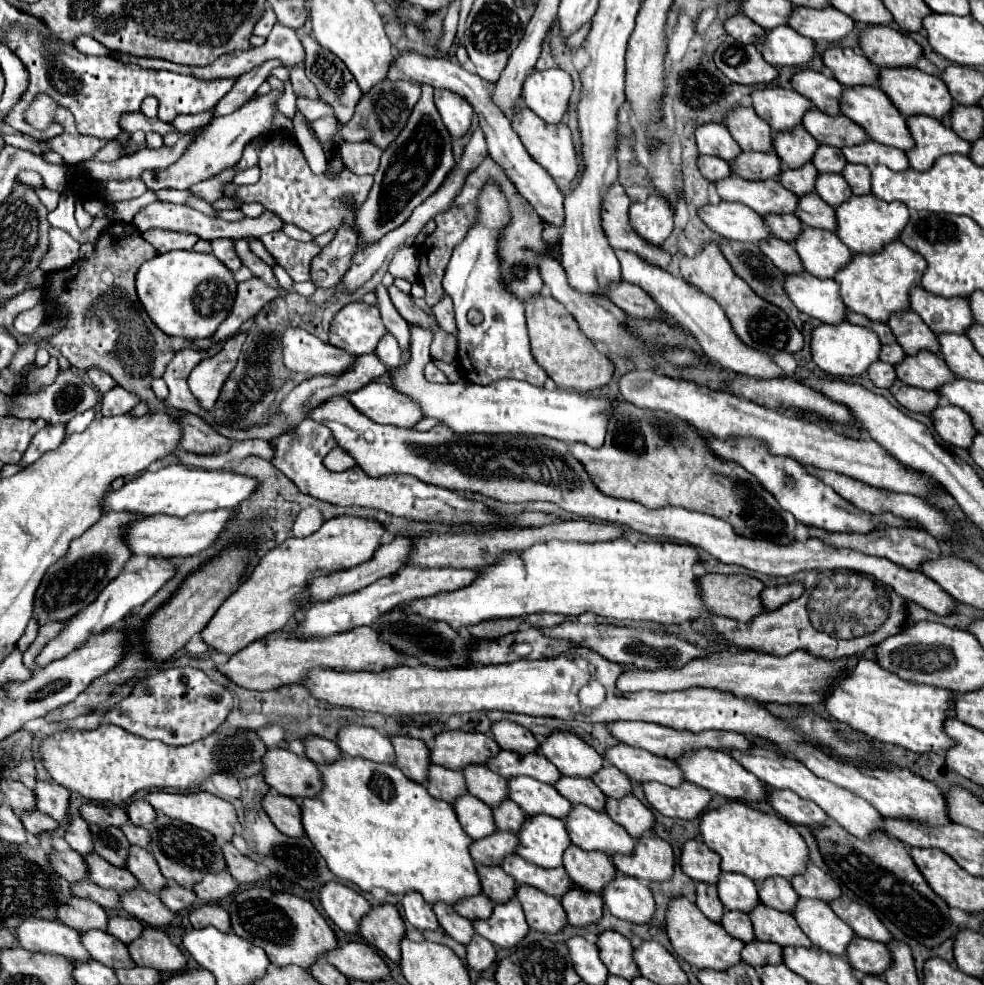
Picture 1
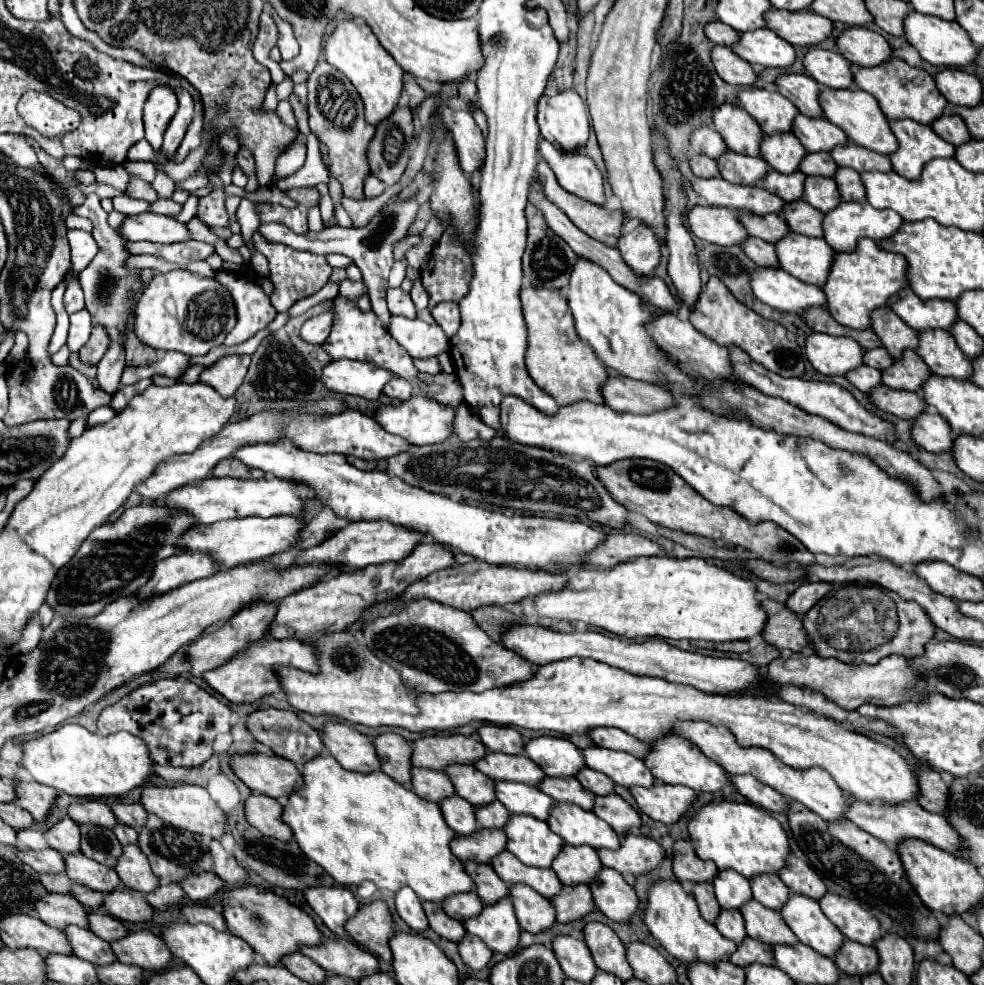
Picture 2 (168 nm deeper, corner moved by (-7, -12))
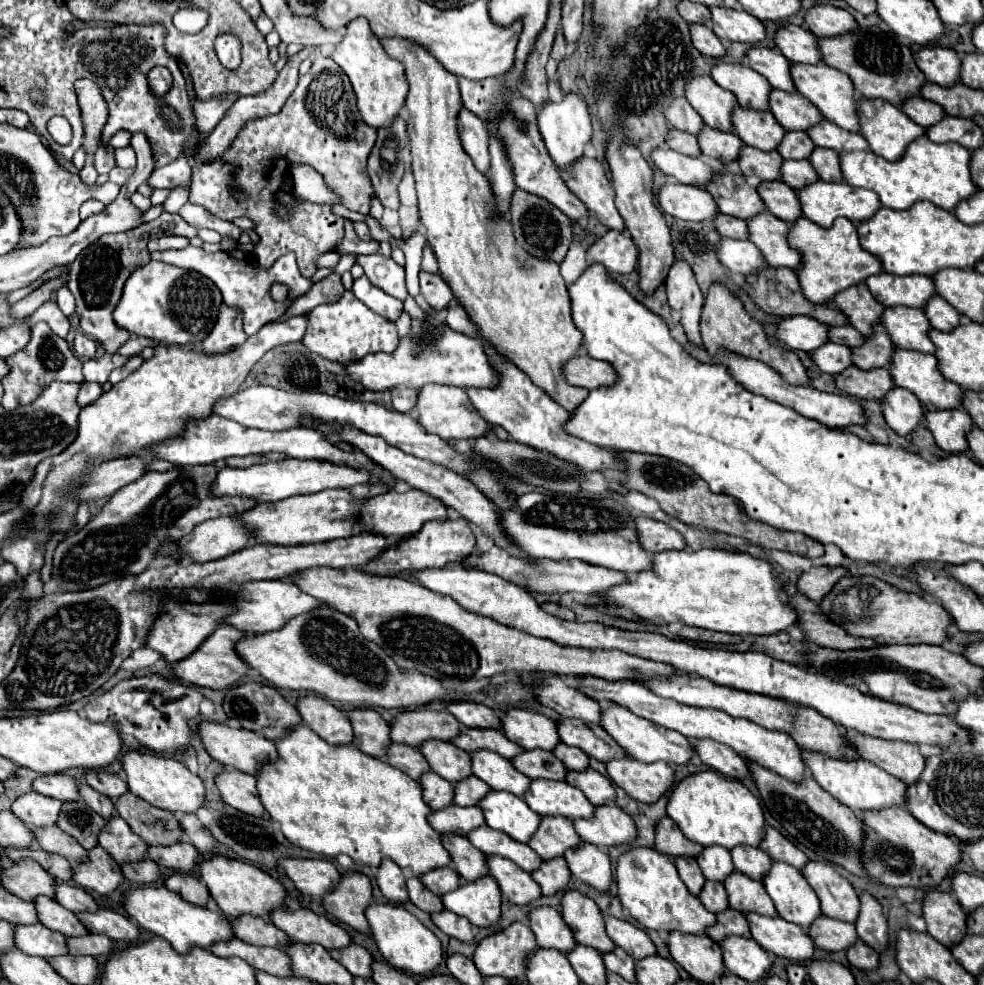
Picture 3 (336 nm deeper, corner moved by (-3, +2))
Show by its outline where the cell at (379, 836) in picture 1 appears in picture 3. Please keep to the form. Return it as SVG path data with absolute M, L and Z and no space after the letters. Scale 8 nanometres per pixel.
M298 724L276 742L278 760L266 762L256 774L256 790L268 816L280 824L282 834L304 850L316 852L324 858L348 854L354 862L378 866L384 858L394 860L398 866L408 866L416 876L450 864L448 850L440 844L426 816L432 812L422 800L422 788L412 778L404 776L398 768L380 758L360 752L354 744L332 746L316 736L306 724Z

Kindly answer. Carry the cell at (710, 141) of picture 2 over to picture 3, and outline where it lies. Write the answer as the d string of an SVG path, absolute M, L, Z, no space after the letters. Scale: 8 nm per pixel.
M674 98L672 104L664 110L664 116L672 128L678 128L690 134L696 134L704 126L700 116L696 116L696 110L684 98Z

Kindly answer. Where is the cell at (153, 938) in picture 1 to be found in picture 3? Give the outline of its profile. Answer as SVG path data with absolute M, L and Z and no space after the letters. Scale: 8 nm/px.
M100 908L96 912L78 912L76 918L90 932L106 934L112 940L122 940L122 942L136 942L138 940L138 926L118 912Z

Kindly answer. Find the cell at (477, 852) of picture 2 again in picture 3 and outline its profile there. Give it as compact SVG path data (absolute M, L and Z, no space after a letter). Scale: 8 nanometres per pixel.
M450 804L442 810L434 810L432 816L428 816L430 826L444 834L444 832L452 832L452 834L462 834L466 836L472 828L478 828L484 824L484 814L480 812L478 806L456 806Z

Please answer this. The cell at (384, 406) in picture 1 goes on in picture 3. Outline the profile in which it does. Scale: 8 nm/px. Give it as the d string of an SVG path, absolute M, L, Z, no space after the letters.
M428 384L418 392L418 402L416 408L418 412L418 422L428 428L428 432L436 432L444 440L472 440L472 438L482 438L492 432L492 424L486 422L476 408L472 406L468 394L464 388L454 388L454 386L436 386Z

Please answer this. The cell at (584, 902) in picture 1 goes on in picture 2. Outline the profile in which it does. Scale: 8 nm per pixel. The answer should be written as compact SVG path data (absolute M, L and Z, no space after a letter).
M564 886L564 890L552 900L558 922L574 922L596 910L592 890L588 886Z

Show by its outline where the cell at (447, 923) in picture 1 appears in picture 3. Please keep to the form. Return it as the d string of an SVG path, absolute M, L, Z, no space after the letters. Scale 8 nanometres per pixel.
M410 878L406 882L408 886L408 898L414 906L418 906L420 910L432 914L432 912L440 912L444 910L444 904L440 904L440 896L432 894L428 888L424 888L424 884L418 878Z

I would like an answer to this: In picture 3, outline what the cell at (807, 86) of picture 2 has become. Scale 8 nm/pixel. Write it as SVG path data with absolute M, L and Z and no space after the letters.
M750 48L746 52L746 64L758 74L762 74L772 88L778 88L784 92L796 90L788 74L790 62L780 52L772 48Z

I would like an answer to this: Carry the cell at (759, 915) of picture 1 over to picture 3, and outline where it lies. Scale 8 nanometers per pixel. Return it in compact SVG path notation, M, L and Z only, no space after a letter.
M734 870L722 884L728 892L730 908L736 908L742 914L744 912L760 912L764 916L778 914L760 880L752 880L746 874Z

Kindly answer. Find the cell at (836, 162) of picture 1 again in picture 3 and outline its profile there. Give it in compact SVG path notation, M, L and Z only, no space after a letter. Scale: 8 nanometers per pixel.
M786 132L780 146L776 148L782 158L802 160L808 158L808 152L812 150L812 140L808 140L806 132Z

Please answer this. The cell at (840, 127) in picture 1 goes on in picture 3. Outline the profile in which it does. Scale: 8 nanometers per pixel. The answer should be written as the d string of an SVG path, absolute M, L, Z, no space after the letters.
M772 90L768 96L768 110L784 130L808 130L822 120L818 108L798 92Z

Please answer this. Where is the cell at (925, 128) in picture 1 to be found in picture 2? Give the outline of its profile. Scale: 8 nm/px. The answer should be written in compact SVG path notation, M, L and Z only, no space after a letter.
M900 120L890 122L896 138L898 138L898 152L890 154L894 172L908 180L918 180L924 166L932 158L954 158L956 148L938 138L934 130L926 124L914 122L914 120Z

